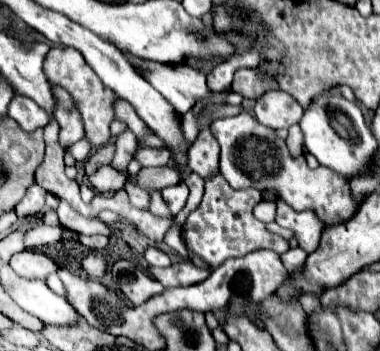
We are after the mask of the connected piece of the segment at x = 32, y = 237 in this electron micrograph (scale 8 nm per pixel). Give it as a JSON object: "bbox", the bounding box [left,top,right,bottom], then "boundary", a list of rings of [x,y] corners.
{"bbox":[26,224,64,248],"boundary":[[[40,224],[40,226],[36,226],[36,228],[32,228],[32,230],[26,232],[26,248],[38,248],[38,246],[54,244],[54,242],[60,240],[62,230],[64,230],[64,228],[56,228],[56,230],[52,230],[50,226]]]}

